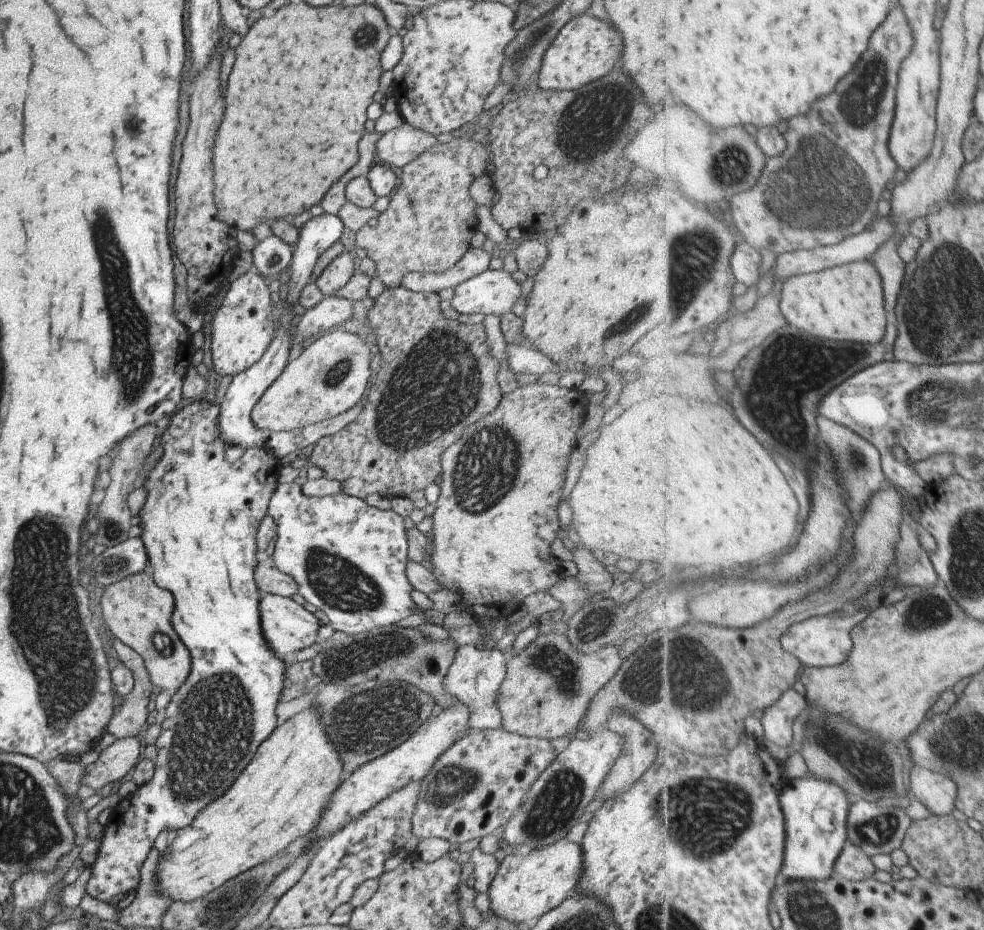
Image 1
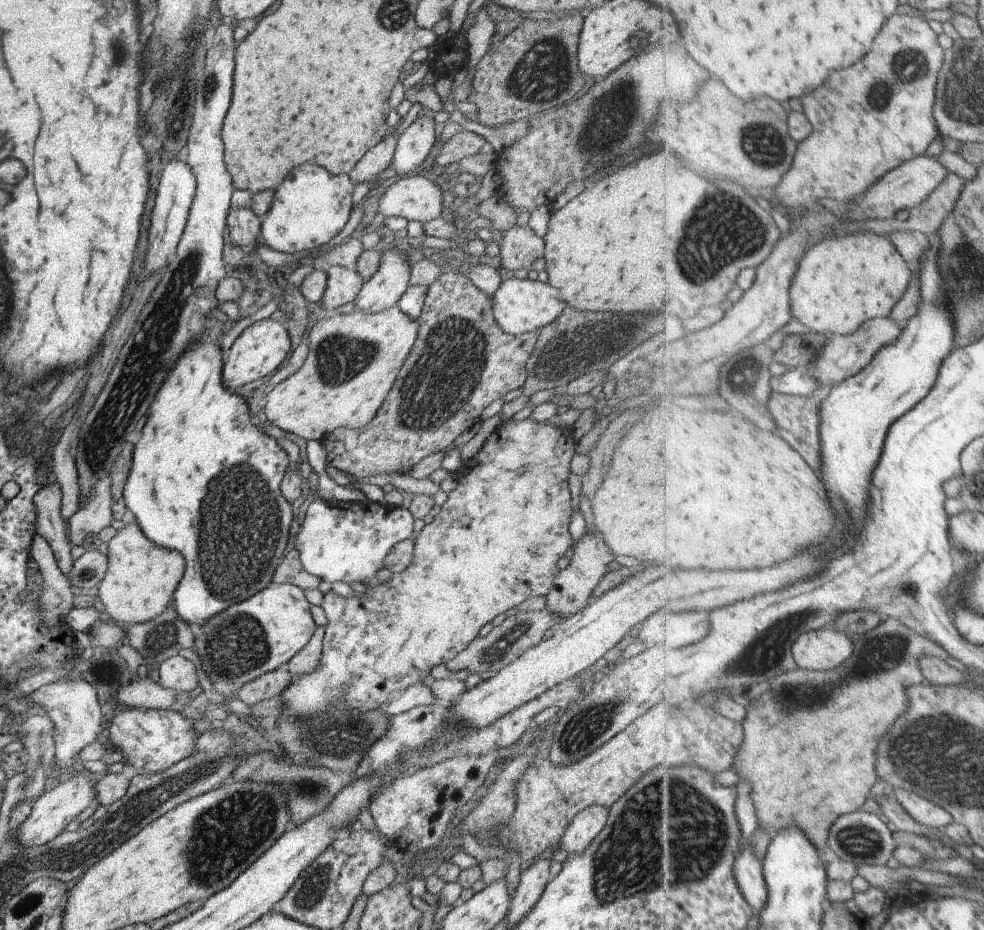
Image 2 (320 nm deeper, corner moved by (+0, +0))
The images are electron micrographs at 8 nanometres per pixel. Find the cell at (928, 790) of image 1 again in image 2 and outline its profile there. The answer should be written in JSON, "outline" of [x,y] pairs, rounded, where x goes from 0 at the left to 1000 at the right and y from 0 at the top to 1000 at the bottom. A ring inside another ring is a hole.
{"outline":[[[921,848],[911,849],[909,856],[918,865],[922,874],[939,888],[958,891],[971,884],[970,878],[958,867],[941,860],[940,856]]]}

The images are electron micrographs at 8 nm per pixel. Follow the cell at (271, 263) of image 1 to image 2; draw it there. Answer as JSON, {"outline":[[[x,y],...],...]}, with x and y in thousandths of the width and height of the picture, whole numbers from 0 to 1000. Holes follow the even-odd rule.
{"outline":[[[318,174],[300,178],[279,202],[277,220],[264,237],[265,262],[276,270],[297,273],[334,260],[355,234],[359,201],[353,188],[338,189]]]}

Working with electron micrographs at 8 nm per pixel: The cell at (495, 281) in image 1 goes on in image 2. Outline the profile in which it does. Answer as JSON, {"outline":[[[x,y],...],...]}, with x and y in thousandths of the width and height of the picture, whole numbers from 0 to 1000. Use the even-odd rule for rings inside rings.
{"outline":[[[518,295],[512,297],[509,308],[498,322],[500,342],[511,357],[519,360],[548,357],[552,351],[560,348],[574,331],[574,325],[568,320],[568,314],[562,308],[546,301],[527,301]]]}

